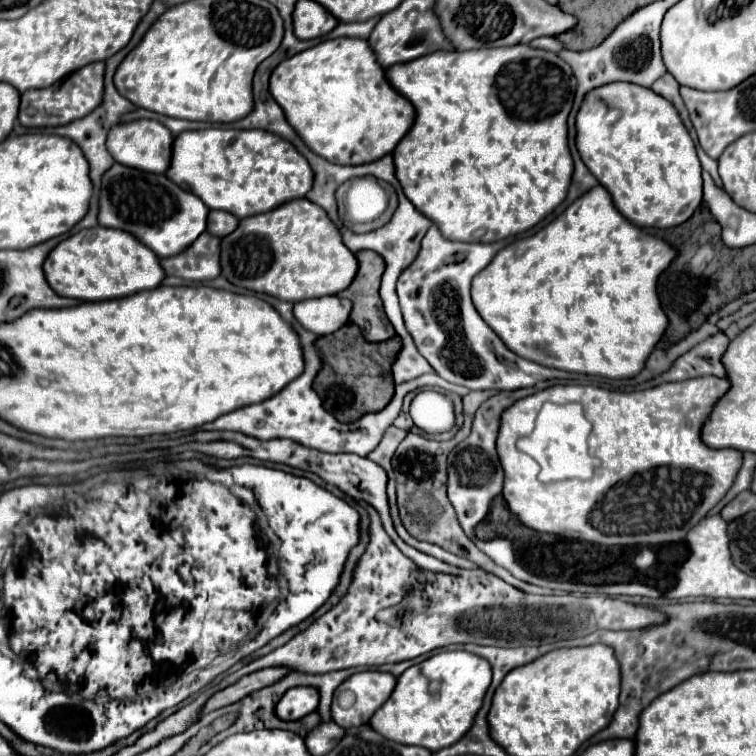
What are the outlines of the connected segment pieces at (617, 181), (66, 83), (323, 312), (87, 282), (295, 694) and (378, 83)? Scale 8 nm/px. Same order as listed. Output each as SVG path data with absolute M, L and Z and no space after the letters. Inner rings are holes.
M615 81L589 91L577 113L577 149L587 169L611 193L615 207L639 227L675 227L687 221L703 200L701 163L695 145L677 113L677 109L661 95L647 87Z
M91 63L87 67L81 67L79 71L71 73L67 79L47 87L47 89L29 89L21 95L21 107L19 107L19 121L25 127L59 127L67 125L75 119L81 119L93 111L103 97L103 73L105 63Z
M319 297L299 301L293 307L295 319L315 335L335 333L341 325L347 323L351 311L351 303L339 297ZM343 303L343 305L341 305Z
M107 227L81 229L61 241L47 255L43 271L51 289L55 289L61 297L85 301L127 297L143 289L155 289L165 277L159 265L159 257L151 249L143 247L133 235Z
M295 687L289 689L275 707L275 715L283 721L299 721L301 717L313 713L319 703L319 693L315 687Z
M329 39L293 55L291 59L281 61L269 77L269 91L279 107L283 107L287 121L307 143L307 147L311 147L319 157L337 165L369 163L389 155L415 119L413 105L387 83L385 71L377 63L375 53L365 39Z

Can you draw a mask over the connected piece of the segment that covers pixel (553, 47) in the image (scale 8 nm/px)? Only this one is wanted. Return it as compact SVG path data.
M539 37L539 39L535 39L535 41L531 41L529 43L531 47L535 47L535 49L545 49L545 51L561 51L563 47L561 47L561 43L557 41L557 39L553 39L553 37Z

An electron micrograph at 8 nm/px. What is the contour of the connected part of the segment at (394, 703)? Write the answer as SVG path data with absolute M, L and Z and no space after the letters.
M467 651L437 653L423 663L409 667L397 679L395 691L387 703L375 711L369 725L385 739L439 751L457 743L469 731L489 685L491 665L485 659Z

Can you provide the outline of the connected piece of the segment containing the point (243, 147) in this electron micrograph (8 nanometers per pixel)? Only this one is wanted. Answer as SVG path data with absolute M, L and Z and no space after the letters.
M199 129L199 131L183 131L173 141L171 167L165 171L171 181L179 183L179 187L187 187L193 195L199 195L209 209L231 211L231 215L239 215L239 219L249 215L259 215L287 203L291 199L305 197L305 193L313 185L313 171L307 159L285 139L261 129L237 131L237 129Z

